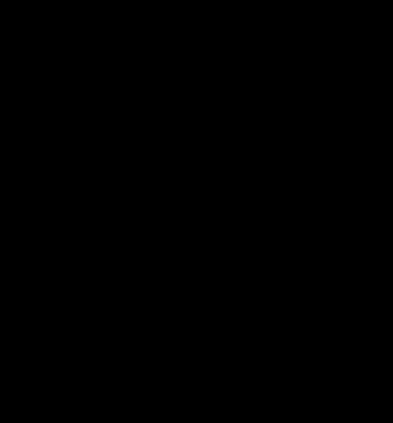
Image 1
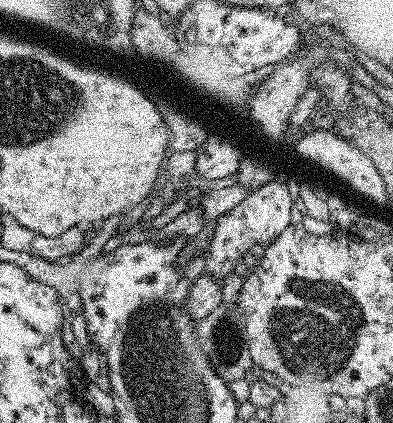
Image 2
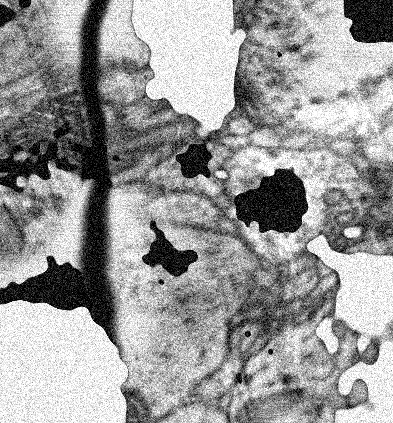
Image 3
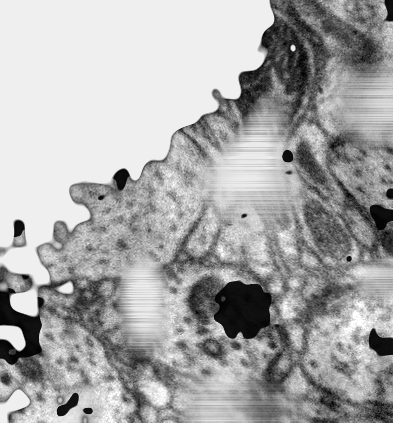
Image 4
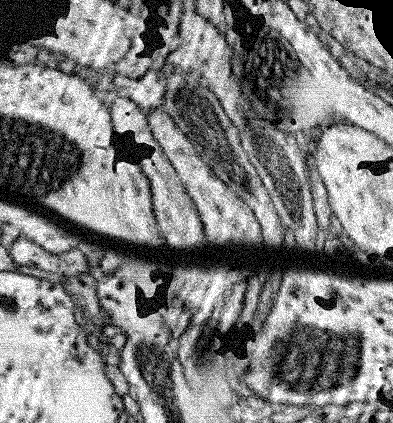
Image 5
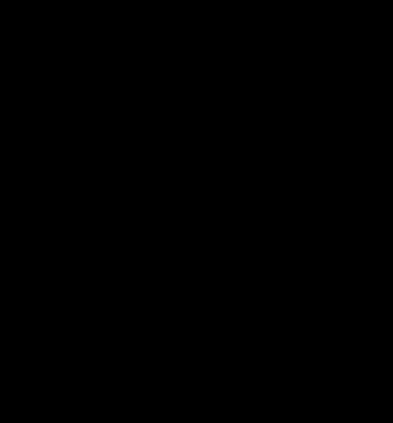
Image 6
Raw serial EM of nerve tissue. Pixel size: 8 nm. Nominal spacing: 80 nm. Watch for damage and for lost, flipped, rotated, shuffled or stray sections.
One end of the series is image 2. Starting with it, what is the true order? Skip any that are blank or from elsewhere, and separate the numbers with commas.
2, 5, 3, 4

